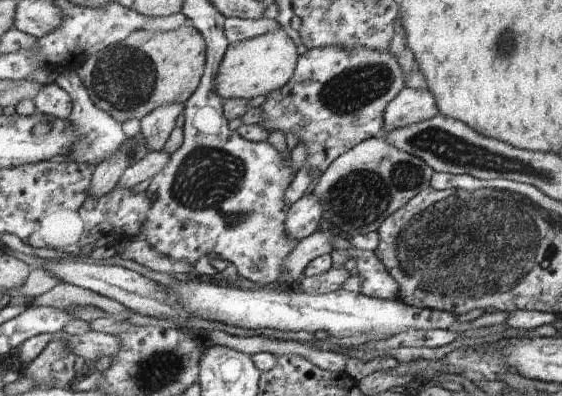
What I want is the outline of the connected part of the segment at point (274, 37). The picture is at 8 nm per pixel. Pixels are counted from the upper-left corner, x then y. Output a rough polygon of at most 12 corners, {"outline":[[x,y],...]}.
{"outline":[[282,28],[229,45],[217,76],[224,101],[267,97],[300,57]]}

